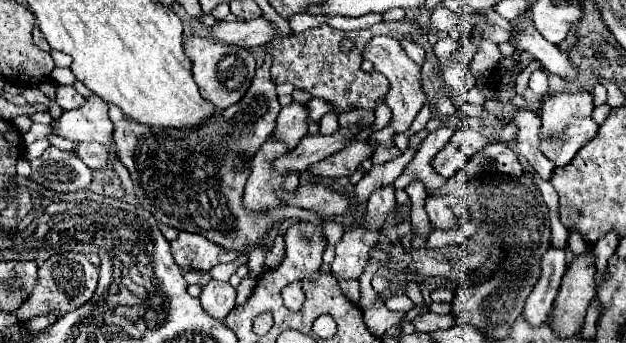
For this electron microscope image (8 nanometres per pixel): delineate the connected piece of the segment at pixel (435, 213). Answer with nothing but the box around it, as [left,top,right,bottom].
[425,196,461,230]

